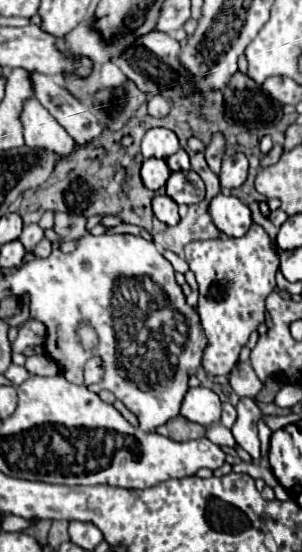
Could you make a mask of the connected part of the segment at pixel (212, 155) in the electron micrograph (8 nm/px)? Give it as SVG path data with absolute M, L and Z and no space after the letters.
M215 133L211 139L211 145L205 151L205 159L207 159L213 173L219 173L219 169L221 169L223 151L225 151L225 137L221 133Z

